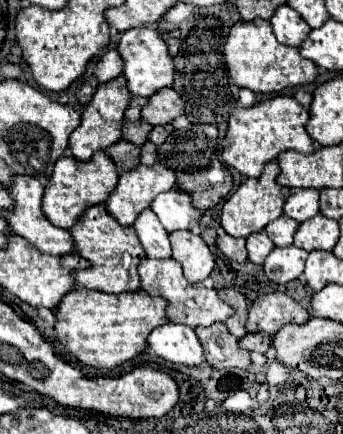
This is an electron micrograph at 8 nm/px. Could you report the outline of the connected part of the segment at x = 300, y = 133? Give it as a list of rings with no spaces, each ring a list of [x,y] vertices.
[[[278,95],[266,99],[250,109],[238,107],[232,111],[228,121],[228,133],[224,139],[222,159],[228,167],[234,167],[246,177],[260,177],[264,171],[264,163],[274,161],[280,151],[294,149],[298,153],[312,153],[316,151],[314,141],[306,133],[306,121],[310,119],[310,111],[304,109],[294,97]]]

